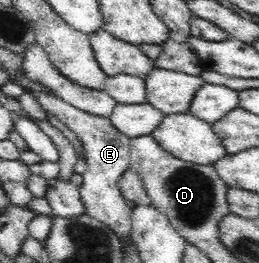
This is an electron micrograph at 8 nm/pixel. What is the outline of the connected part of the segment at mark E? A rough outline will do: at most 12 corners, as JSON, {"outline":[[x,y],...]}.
{"outline":[[36,93],[82,142],[79,192],[87,215],[131,236],[118,178],[131,138],[109,117]]}

